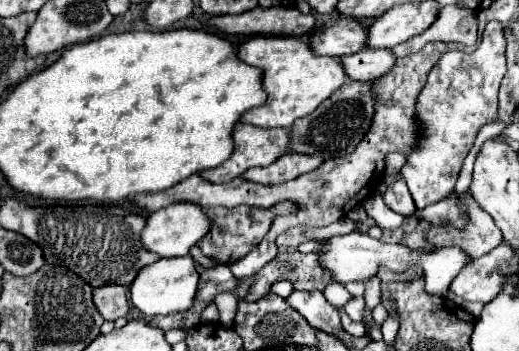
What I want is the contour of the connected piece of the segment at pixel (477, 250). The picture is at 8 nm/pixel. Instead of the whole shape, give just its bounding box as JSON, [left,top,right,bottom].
[427,193,503,259]

